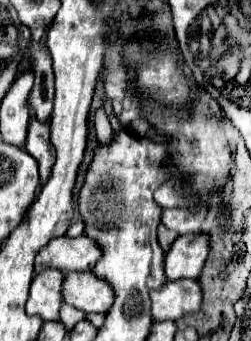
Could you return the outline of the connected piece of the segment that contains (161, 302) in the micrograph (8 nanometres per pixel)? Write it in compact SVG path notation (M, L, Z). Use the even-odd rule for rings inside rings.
M192 279L166 281L164 287L150 293L150 301L154 321L176 321L200 309L202 291Z

